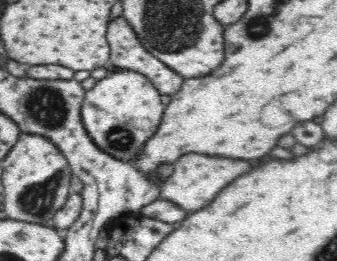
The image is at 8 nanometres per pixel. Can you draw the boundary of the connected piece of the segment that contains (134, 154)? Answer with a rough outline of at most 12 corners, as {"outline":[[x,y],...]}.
{"outline":[[121,70],[85,93],[101,151],[132,163],[159,130],[161,95]]}

